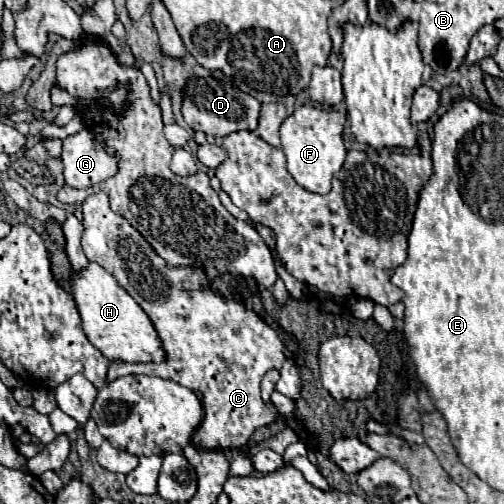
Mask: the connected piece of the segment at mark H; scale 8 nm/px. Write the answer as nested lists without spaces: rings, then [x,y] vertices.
[[[89,263],[87,269],[73,275],[73,297],[83,319],[83,331],[87,339],[111,361],[123,363],[161,363],[165,361],[165,349],[161,339],[147,317],[147,313],[135,303],[135,299],[119,287],[115,277],[97,263]]]

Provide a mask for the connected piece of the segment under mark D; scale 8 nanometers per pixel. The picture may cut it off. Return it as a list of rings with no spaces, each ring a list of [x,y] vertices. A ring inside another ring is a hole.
[[[213,77],[193,79],[191,83],[187,83],[183,91],[183,117],[193,131],[203,131],[205,135],[227,137],[243,129],[255,131],[259,121],[259,109],[261,109],[261,103],[255,97],[239,91],[231,83],[223,83]]]

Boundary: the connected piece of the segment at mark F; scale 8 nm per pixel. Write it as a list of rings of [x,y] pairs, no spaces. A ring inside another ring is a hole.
[[[311,105],[295,109],[295,113],[283,121],[281,149],[287,157],[287,171],[303,189],[319,195],[331,191],[331,179],[343,167],[347,155],[341,139],[343,125],[345,125],[345,113]]]

